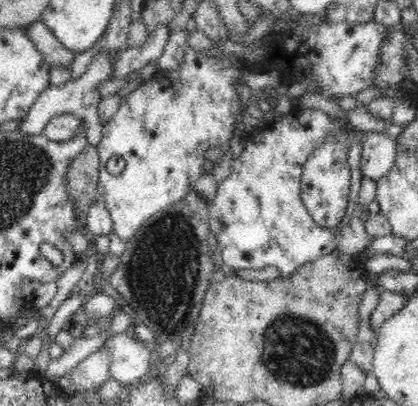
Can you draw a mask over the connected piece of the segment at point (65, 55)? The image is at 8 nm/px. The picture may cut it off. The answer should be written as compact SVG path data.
M43 20L24 26L23 32L33 41L46 63L52 66L70 66L74 61L77 52L66 49Z

